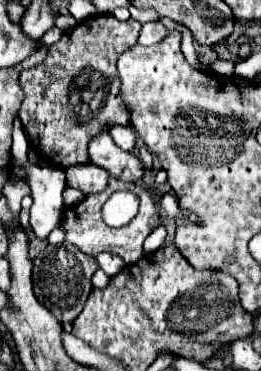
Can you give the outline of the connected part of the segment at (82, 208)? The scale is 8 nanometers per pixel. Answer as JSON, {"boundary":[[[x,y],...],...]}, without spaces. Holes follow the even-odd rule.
{"boundary":[[[110,177],[108,179],[108,185],[106,185],[106,189],[102,193],[90,195],[86,201],[82,201],[82,203],[78,203],[74,207],[66,207],[64,219],[62,219],[62,227],[66,229],[66,241],[74,243],[80,251],[84,251],[88,255],[96,255],[100,251],[108,251],[108,253],[114,253],[114,255],[118,255],[120,259],[123,259],[125,265],[132,265],[138,263],[144,257],[144,249],[142,249],[144,239],[158,225],[158,221],[160,219],[158,219],[158,211],[154,207],[154,201],[152,201],[150,193],[144,187],[140,187],[136,183],[120,181],[120,179],[116,181],[114,177]],[[120,189],[126,189],[126,191],[136,193],[138,199],[140,199],[140,209],[138,209],[138,215],[128,225],[124,225],[120,229],[112,229],[102,219],[102,205],[104,205],[104,201],[108,201],[108,197],[114,191],[120,191]]]}

